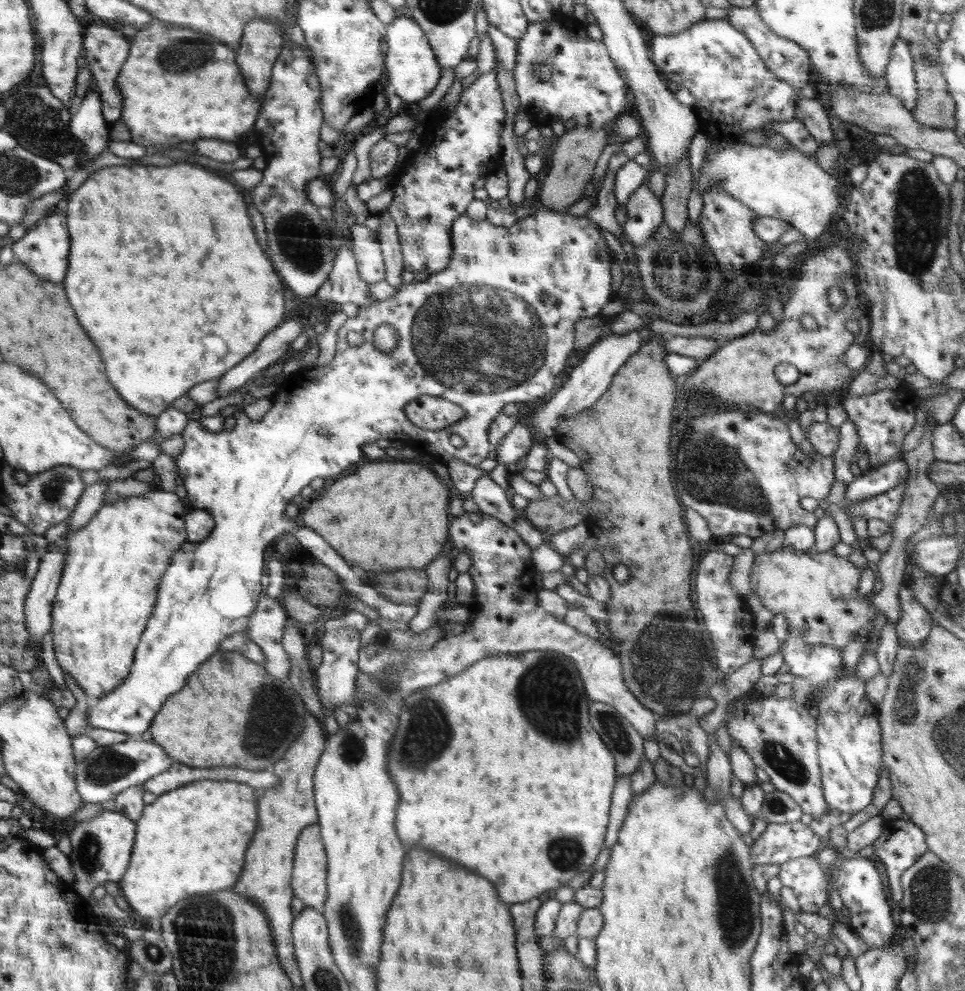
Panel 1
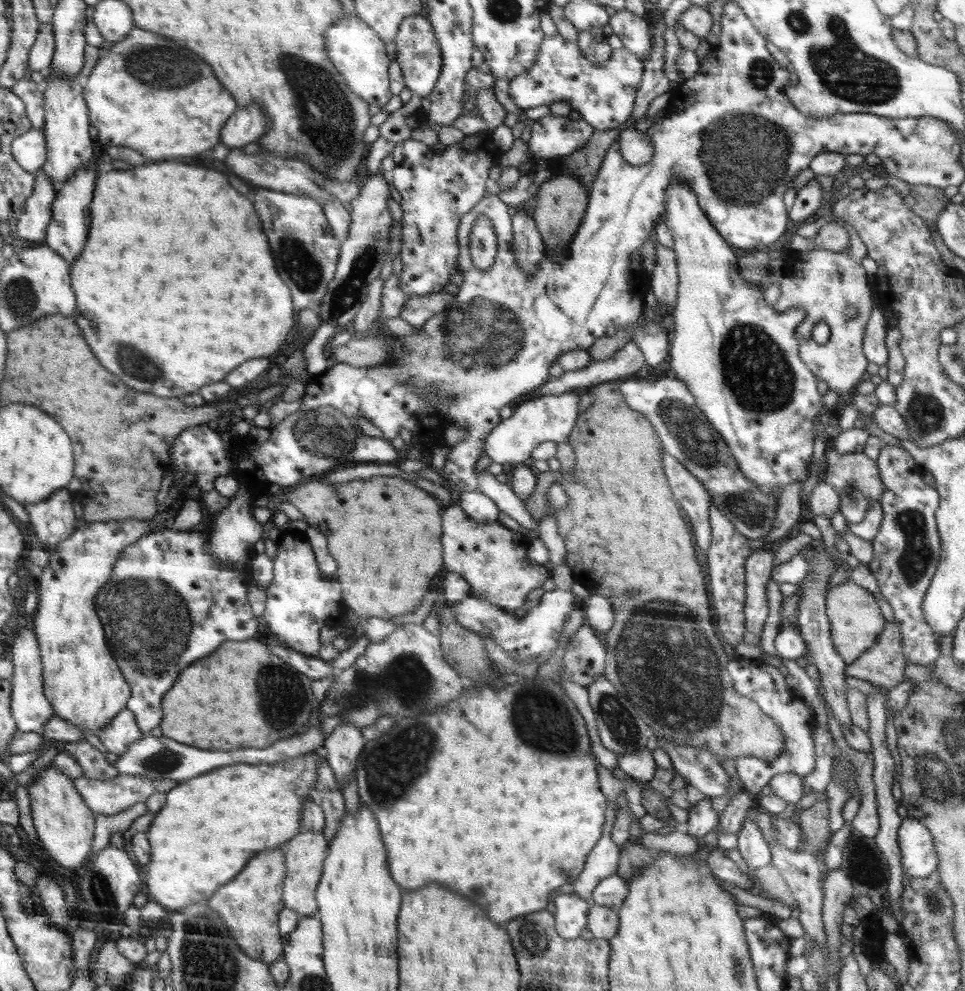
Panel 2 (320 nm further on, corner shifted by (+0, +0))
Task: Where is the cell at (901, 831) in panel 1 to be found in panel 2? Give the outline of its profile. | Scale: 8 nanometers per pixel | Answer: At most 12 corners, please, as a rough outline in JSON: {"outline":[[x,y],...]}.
{"outline":[[904,817],[896,841],[905,879],[937,871],[932,836]]}

